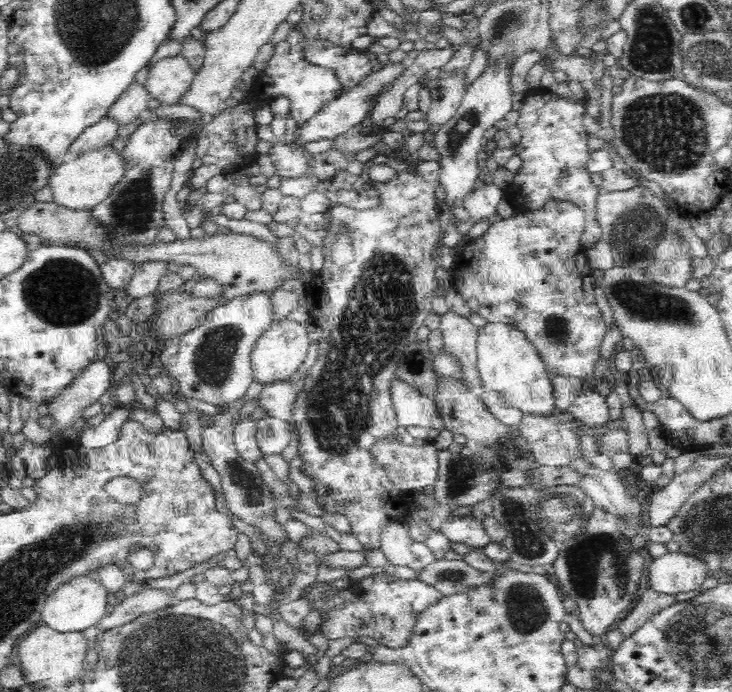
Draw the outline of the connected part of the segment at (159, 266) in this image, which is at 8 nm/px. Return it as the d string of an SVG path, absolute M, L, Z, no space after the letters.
M147 262L135 266L128 284L124 286L126 295L135 301L139 298L157 293L158 281L166 275L167 263Z

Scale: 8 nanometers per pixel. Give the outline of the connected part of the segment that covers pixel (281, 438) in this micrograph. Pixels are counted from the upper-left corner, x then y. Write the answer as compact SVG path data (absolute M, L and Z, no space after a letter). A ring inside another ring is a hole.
M268 411L263 418L255 420L260 451L264 455L280 455L290 443L288 421L276 418Z

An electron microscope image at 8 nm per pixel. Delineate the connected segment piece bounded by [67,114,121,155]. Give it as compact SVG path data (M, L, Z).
M109 114L98 118L94 124L86 126L68 146L68 154L78 154L80 150L86 150L88 146L102 146L106 142L112 142L118 136L120 125L121 122Z

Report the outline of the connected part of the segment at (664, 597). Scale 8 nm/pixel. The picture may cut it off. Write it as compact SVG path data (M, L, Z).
M644 588L640 598L634 604L634 608L629 610L620 622L616 622L613 628L620 630L622 638L630 638L652 615L676 602L675 595L660 594L654 592L654 590Z

